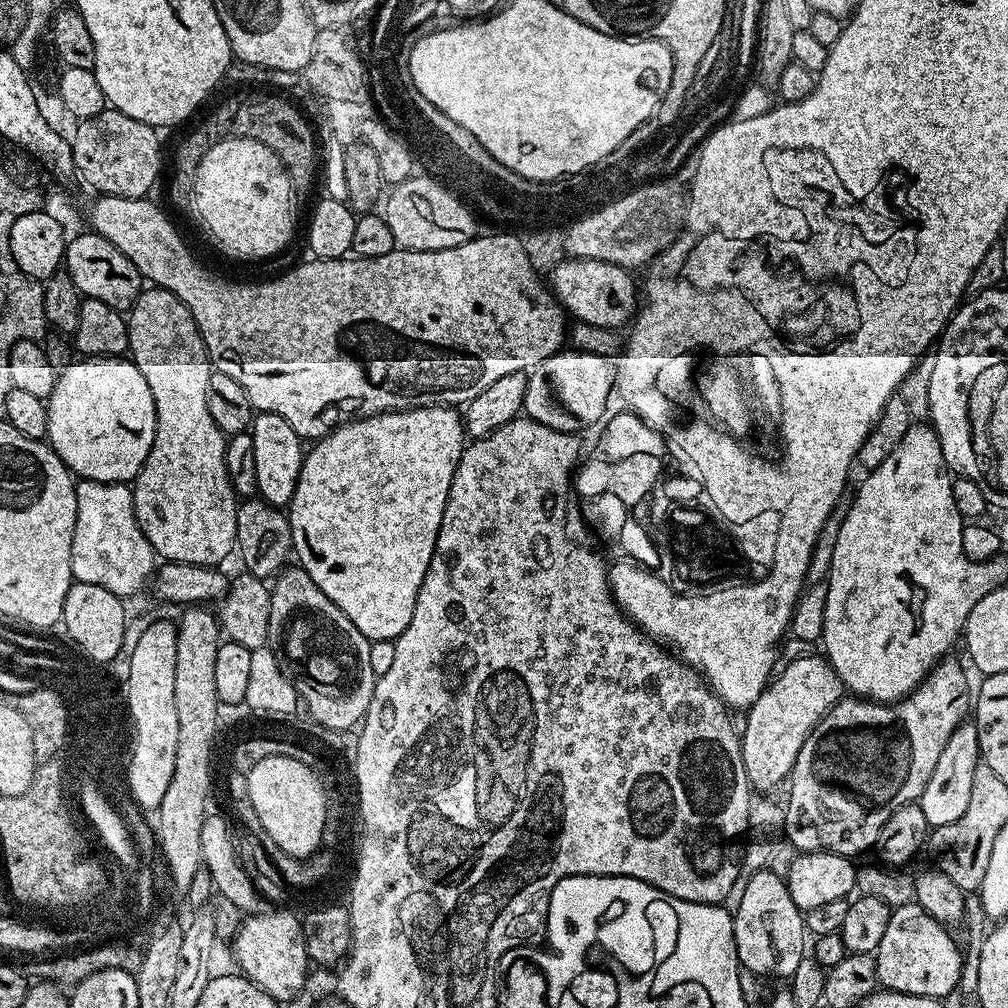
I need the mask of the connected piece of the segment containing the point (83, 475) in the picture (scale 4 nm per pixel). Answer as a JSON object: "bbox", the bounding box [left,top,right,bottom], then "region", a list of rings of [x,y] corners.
{"bbox":[47,358,156,484],"region":[[[80,358],[56,377],[48,405],[47,443],[80,480],[103,484],[135,481],[150,454],[156,411],[146,378],[128,358]]]}

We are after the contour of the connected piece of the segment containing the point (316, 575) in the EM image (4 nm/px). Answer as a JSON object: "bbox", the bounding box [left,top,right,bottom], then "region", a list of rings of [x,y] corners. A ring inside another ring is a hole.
{"bbox":[286,404,466,640],"region":[[[433,404],[431,408],[409,408],[407,410],[389,410],[379,412],[376,416],[367,416],[364,420],[353,420],[351,424],[342,424],[328,436],[315,441],[307,449],[304,465],[298,478],[298,486],[292,495],[292,503],[287,505],[286,515],[292,527],[292,547],[299,567],[314,578],[318,590],[362,630],[369,640],[395,640],[406,630],[410,618],[414,614],[414,606],[418,598],[418,590],[426,578],[426,570],[430,566],[430,558],[434,554],[434,546],[438,538],[438,530],[442,522],[442,514],[446,510],[446,502],[450,494],[450,482],[454,478],[454,470],[462,458],[466,447],[466,433],[461,413],[455,407]]]}

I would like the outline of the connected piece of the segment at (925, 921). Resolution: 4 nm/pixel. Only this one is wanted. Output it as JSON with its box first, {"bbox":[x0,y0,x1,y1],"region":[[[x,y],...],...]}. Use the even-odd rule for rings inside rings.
{"bbox":[874,902,964,998],"region":[[[913,902],[904,904],[901,908],[892,909],[892,917],[886,926],[886,934],[882,934],[882,942],[874,953],[876,958],[877,981],[889,992],[905,992],[919,996],[934,996],[945,998],[957,991],[960,971],[963,970],[964,957],[961,949],[956,949],[956,940],[949,929],[940,925],[937,920],[930,918],[926,910]]]}

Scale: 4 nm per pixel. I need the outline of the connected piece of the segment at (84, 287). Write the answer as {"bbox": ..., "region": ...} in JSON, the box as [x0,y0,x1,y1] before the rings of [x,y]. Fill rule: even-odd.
{"bbox":[62,230,142,310],"region":[[[85,230],[81,236],[76,236],[73,240],[71,237],[64,249],[62,264],[67,275],[72,277],[81,297],[100,300],[103,304],[112,306],[117,303],[115,300],[120,296],[119,307],[128,310],[142,291],[142,277],[134,262],[130,262],[130,258],[126,258],[122,250],[118,250],[97,232]]]}

